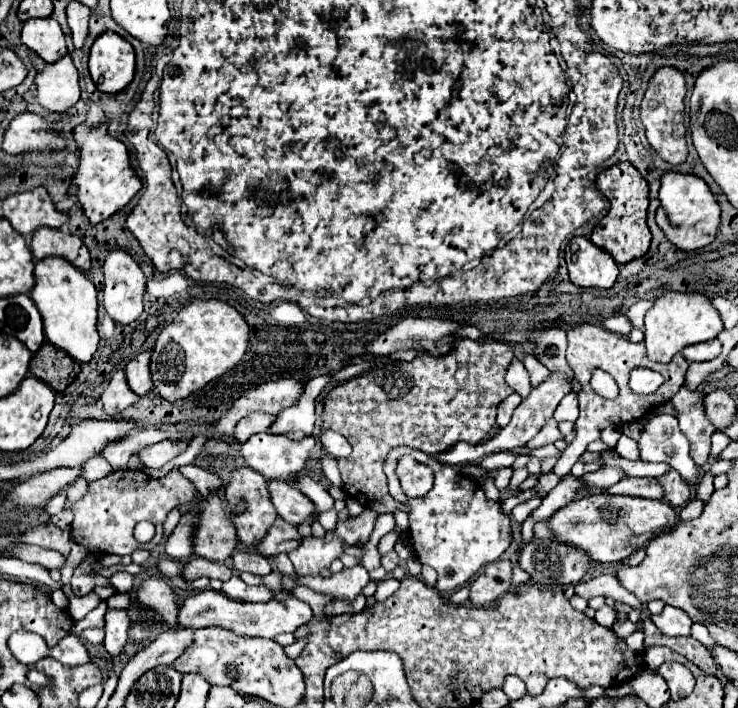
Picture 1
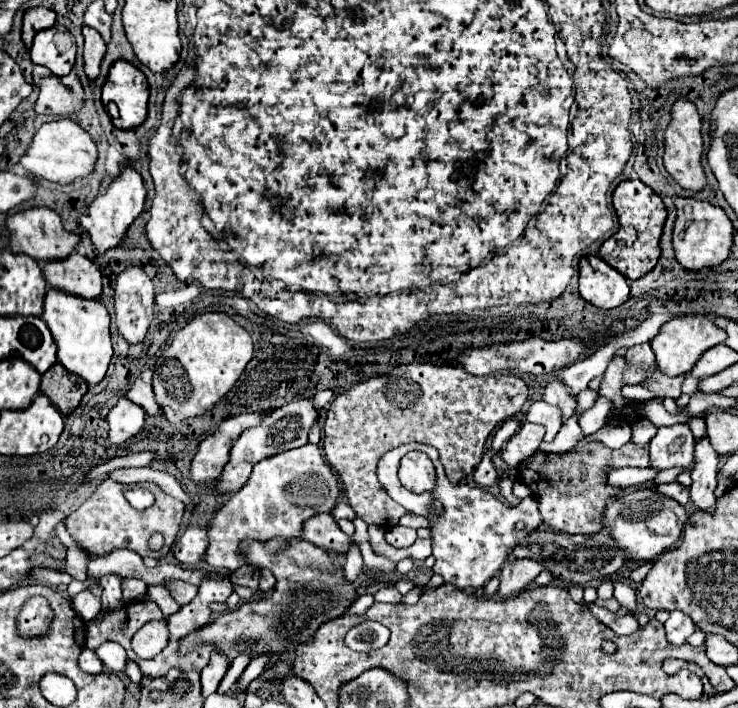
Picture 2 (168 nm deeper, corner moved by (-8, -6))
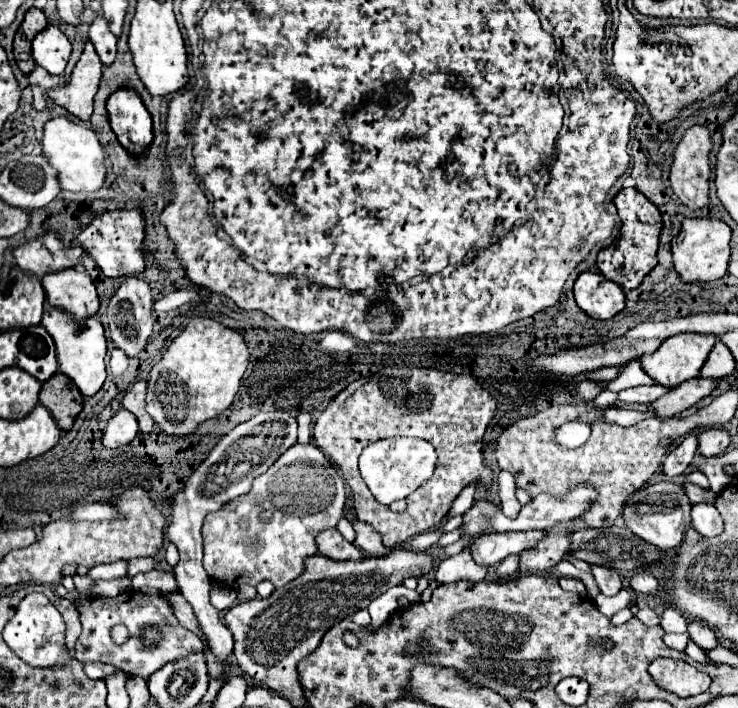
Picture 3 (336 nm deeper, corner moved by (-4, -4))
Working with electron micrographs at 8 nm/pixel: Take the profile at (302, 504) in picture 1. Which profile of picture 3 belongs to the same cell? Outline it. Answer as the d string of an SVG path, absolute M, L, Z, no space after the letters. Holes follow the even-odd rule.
M335 528L321 532L321 536L317 536L317 546L319 546L319 552L331 560L361 560L363 558L363 552L351 542L347 542Z

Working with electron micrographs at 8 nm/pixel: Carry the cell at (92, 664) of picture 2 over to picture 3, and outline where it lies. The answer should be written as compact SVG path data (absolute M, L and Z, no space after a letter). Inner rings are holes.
M85 664L85 674L93 680L105 680L107 676L115 674L117 668L109 666L109 664Z

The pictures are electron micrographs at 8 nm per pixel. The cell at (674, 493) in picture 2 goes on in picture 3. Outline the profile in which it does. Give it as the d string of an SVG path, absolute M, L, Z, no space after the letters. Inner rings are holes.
M687 482L687 484L685 484L685 492L687 492L689 500L693 500L693 504L697 504L697 502L707 502L707 504L715 504L715 500L717 500L717 494L713 494L711 490L699 488L699 486L691 484L691 482Z

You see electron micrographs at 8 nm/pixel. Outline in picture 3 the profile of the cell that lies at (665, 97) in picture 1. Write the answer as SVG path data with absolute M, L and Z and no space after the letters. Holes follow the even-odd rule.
M695 126L689 128L675 148L673 154L673 166L671 166L671 188L677 194L677 198L689 208L689 210L699 210L709 204L709 176L711 176L711 166L709 166L709 154L713 148L711 134L705 126Z

